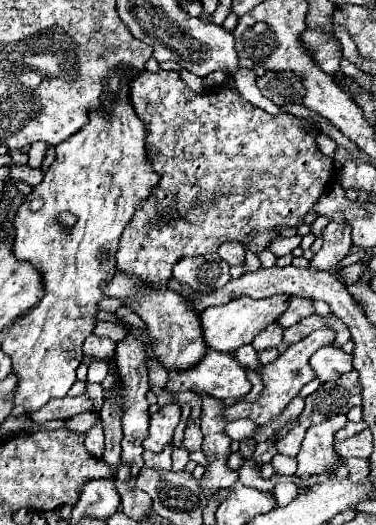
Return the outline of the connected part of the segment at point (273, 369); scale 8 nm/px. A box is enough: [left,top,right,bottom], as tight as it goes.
[222,328,334,426]

